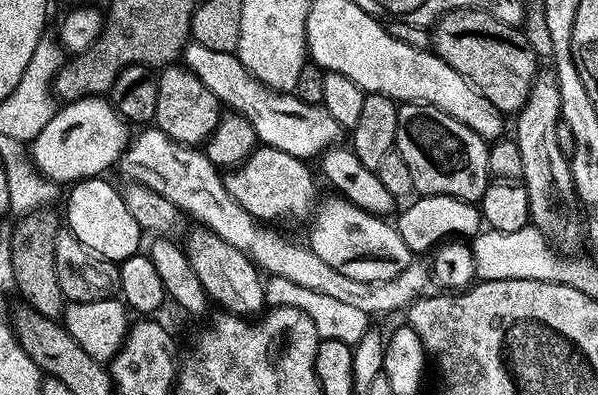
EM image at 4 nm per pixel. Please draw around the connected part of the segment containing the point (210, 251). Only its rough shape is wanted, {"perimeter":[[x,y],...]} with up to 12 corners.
{"perimeter":[[201,227],[185,252],[208,298],[228,314],[266,306],[257,265]]}

